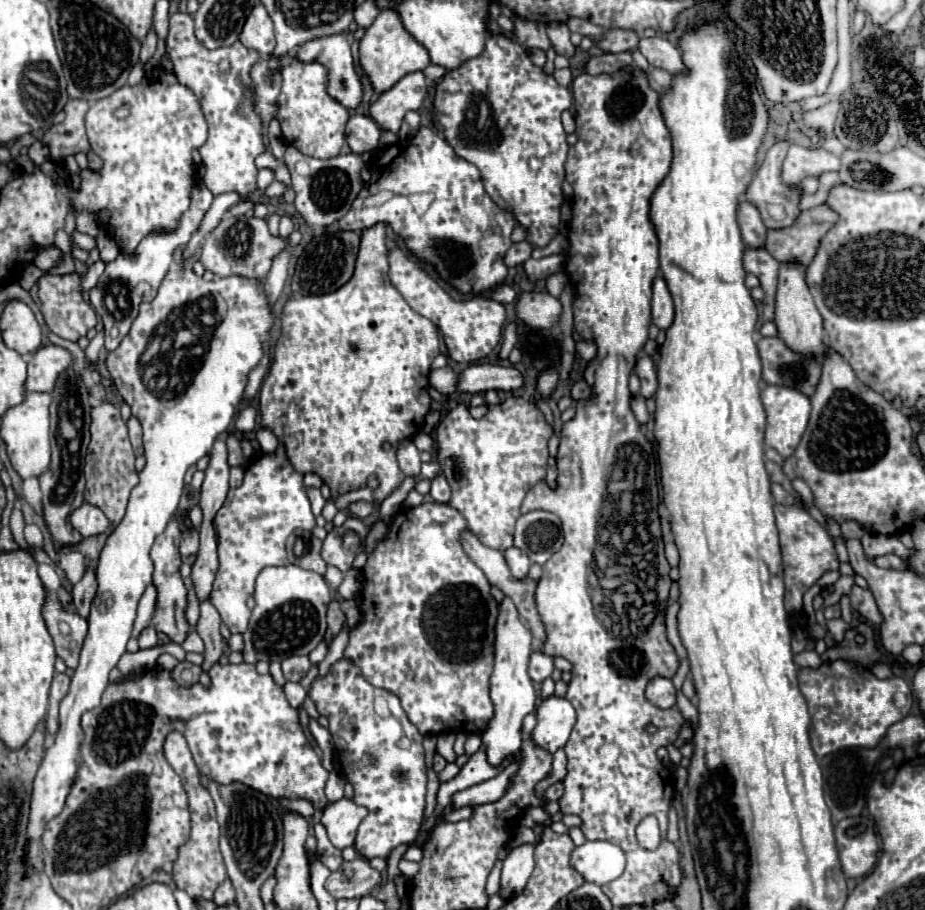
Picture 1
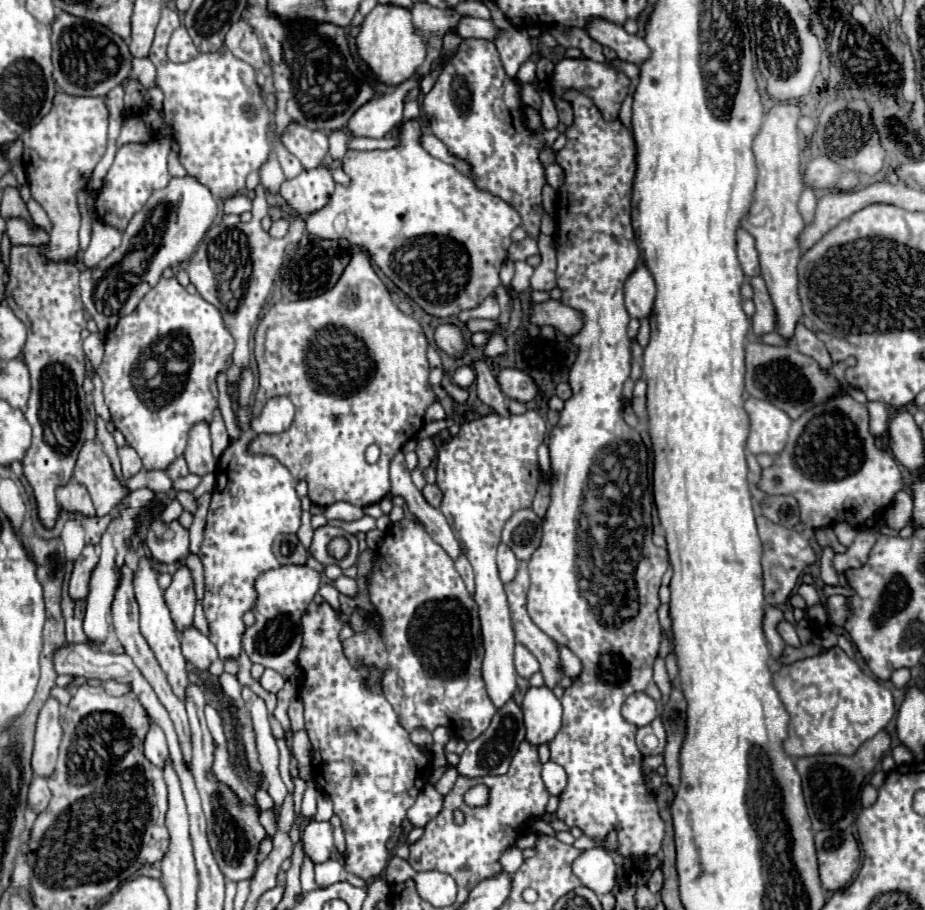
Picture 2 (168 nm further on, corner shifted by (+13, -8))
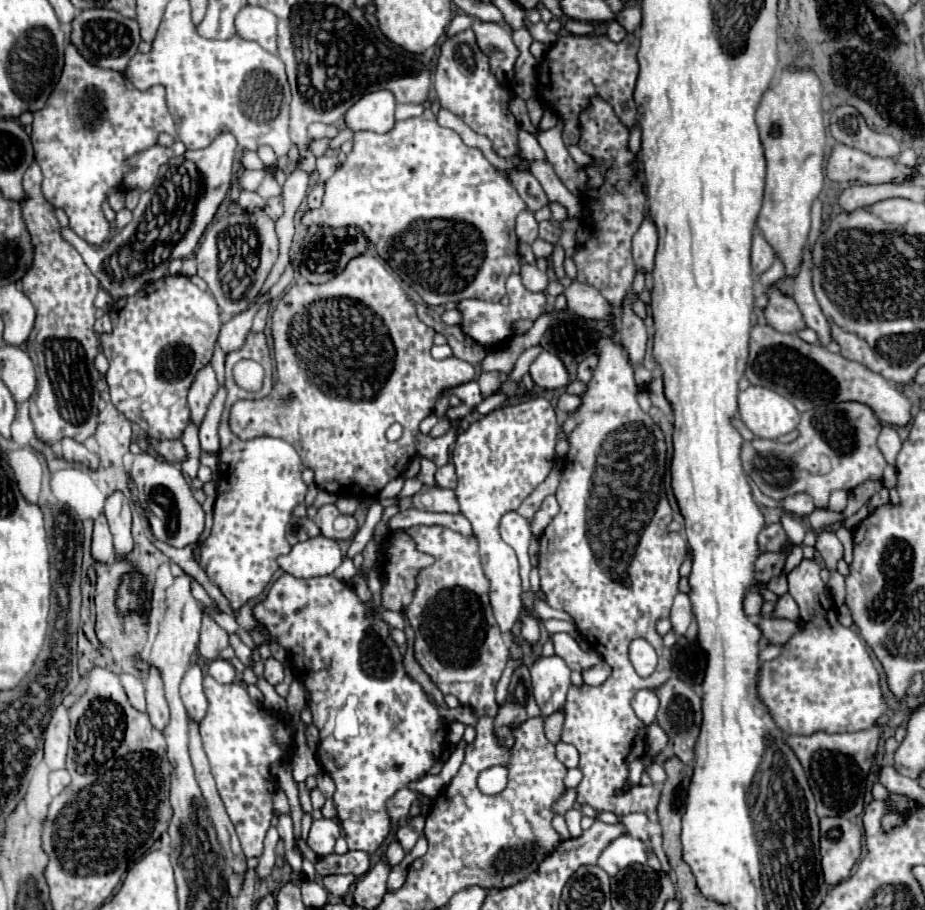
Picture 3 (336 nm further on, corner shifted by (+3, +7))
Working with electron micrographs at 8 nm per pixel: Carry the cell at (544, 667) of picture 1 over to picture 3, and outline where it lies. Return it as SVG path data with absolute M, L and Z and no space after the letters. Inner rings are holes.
M524 615L524 617L520 619L520 635L522 635L522 639L524 639L526 643L530 643L530 645L536 645L536 643L538 643L538 639L540 639L540 627L538 627L536 617Z

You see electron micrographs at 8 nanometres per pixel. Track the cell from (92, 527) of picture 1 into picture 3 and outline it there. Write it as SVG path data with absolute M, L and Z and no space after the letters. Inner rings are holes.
M64 437L64 439L60 441L60 447L62 447L64 459L84 463L84 465L88 465L88 467L92 467L92 469L98 467L98 455L92 453L92 451L88 451L86 445L82 445L82 443L78 443L78 441L70 439L70 437Z

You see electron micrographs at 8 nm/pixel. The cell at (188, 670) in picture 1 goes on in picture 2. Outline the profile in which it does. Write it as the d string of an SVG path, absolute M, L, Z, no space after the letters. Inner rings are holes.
M124 568L124 580L120 580L120 588L116 592L116 604L112 604L112 626L114 626L114 632L116 632L116 638L120 640L120 644L124 646L126 654L132 656L134 664L138 666L138 670L142 672L142 676L150 682L150 686L154 688L154 692L158 694L160 702L166 706L172 722L174 722L174 728L180 736L180 744L182 744L182 752L184 752L184 760L190 760L192 758L192 744L190 744L190 728L188 728L188 716L186 716L186 708L184 708L184 700L178 698L166 678L166 672L160 668L154 652L150 650L148 642L144 640L144 636L140 634L138 630L138 604L136 604L136 598L134 598L134 592L132 592L132 570L130 568Z

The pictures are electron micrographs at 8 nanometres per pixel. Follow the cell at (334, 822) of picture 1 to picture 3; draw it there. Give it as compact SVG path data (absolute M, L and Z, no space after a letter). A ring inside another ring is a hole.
M318 819L310 827L310 835L306 839L308 847L320 855L332 853L336 839L340 837L340 825L336 819Z

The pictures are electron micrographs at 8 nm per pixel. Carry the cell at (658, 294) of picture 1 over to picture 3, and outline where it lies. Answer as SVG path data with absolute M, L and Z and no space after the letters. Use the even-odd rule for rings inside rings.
M646 215L646 219L642 221L640 229L632 239L632 255L638 271L652 271L656 247L658 247L658 229L650 219L650 215Z

